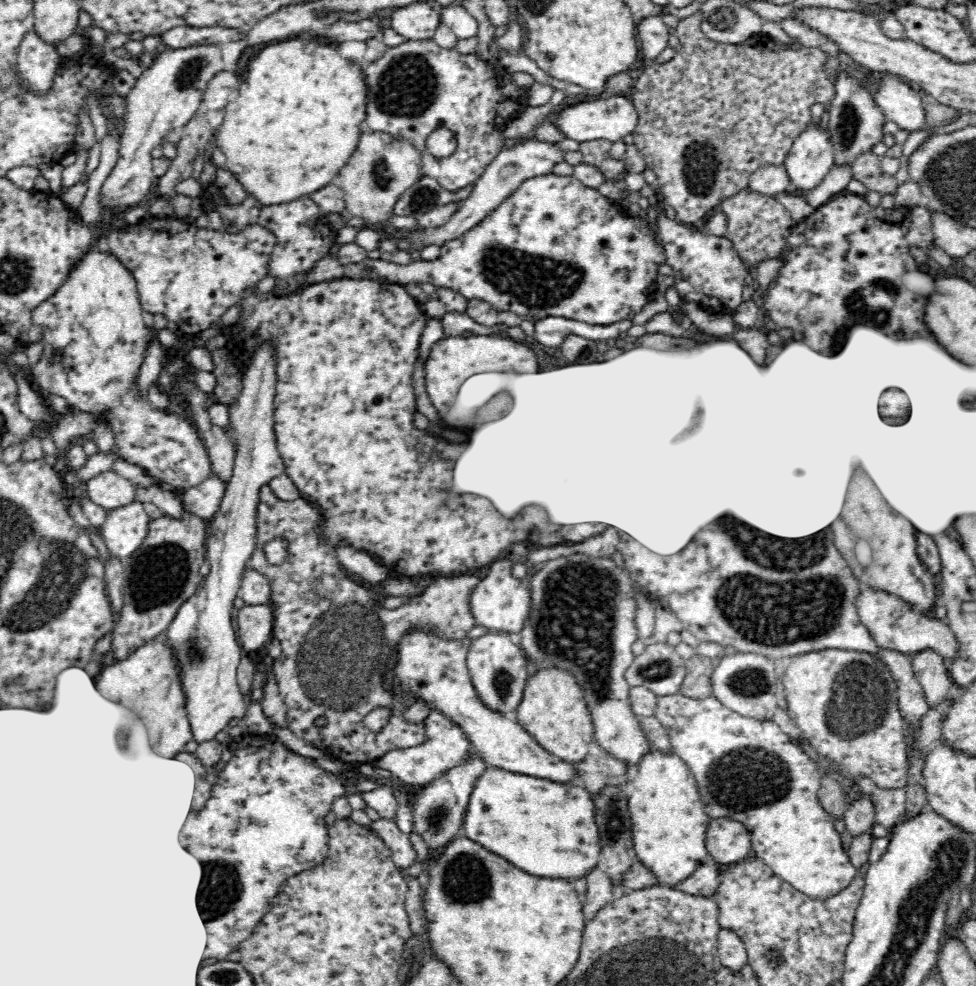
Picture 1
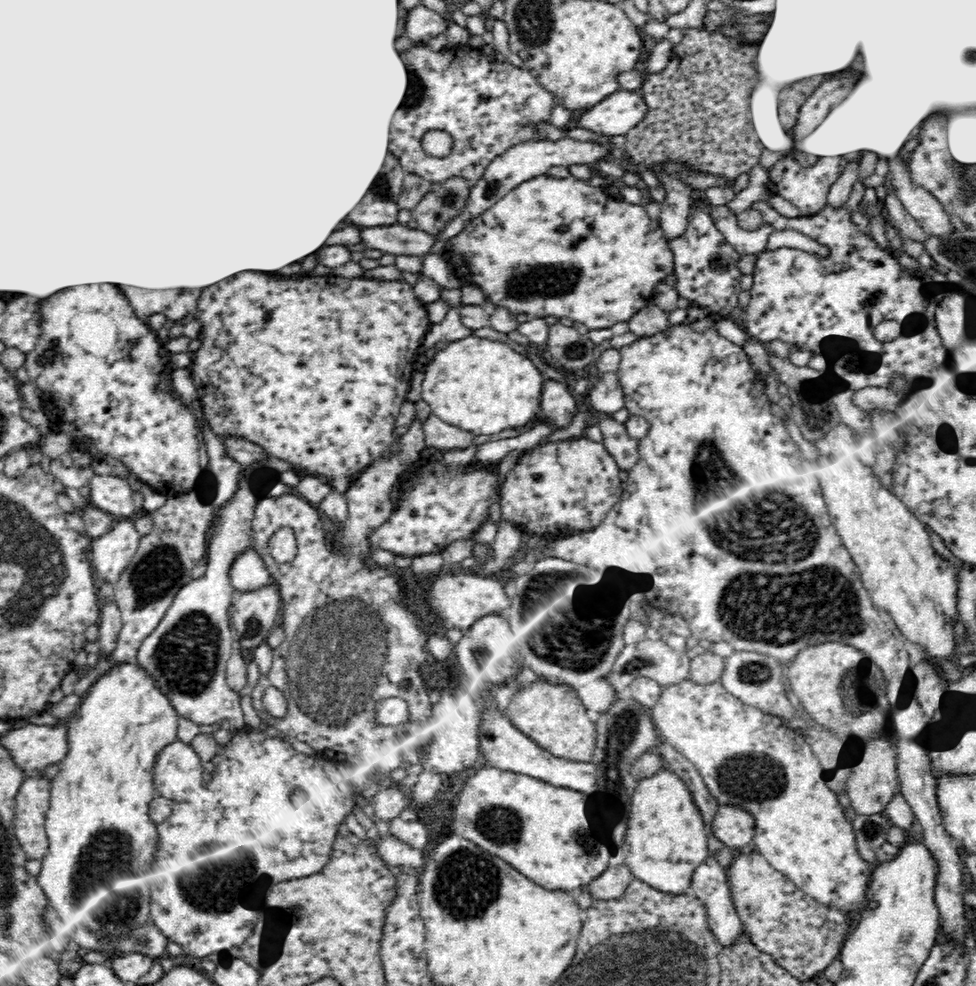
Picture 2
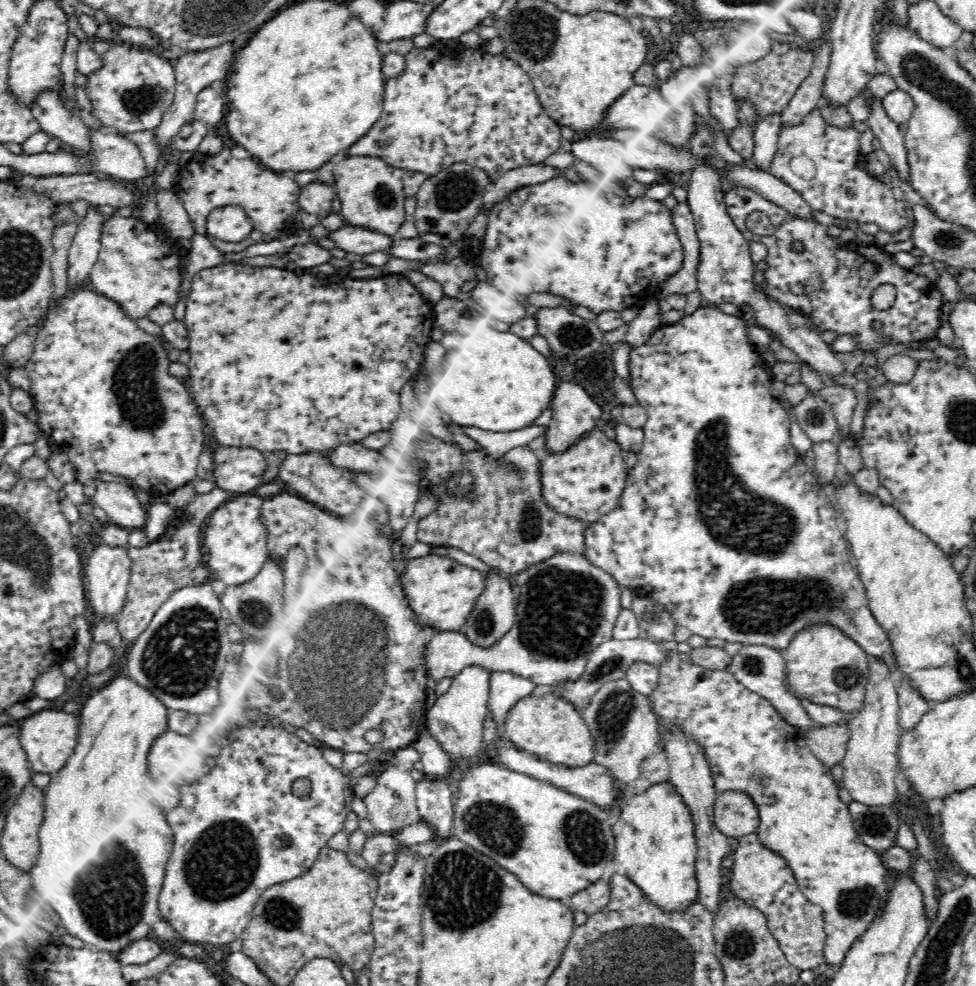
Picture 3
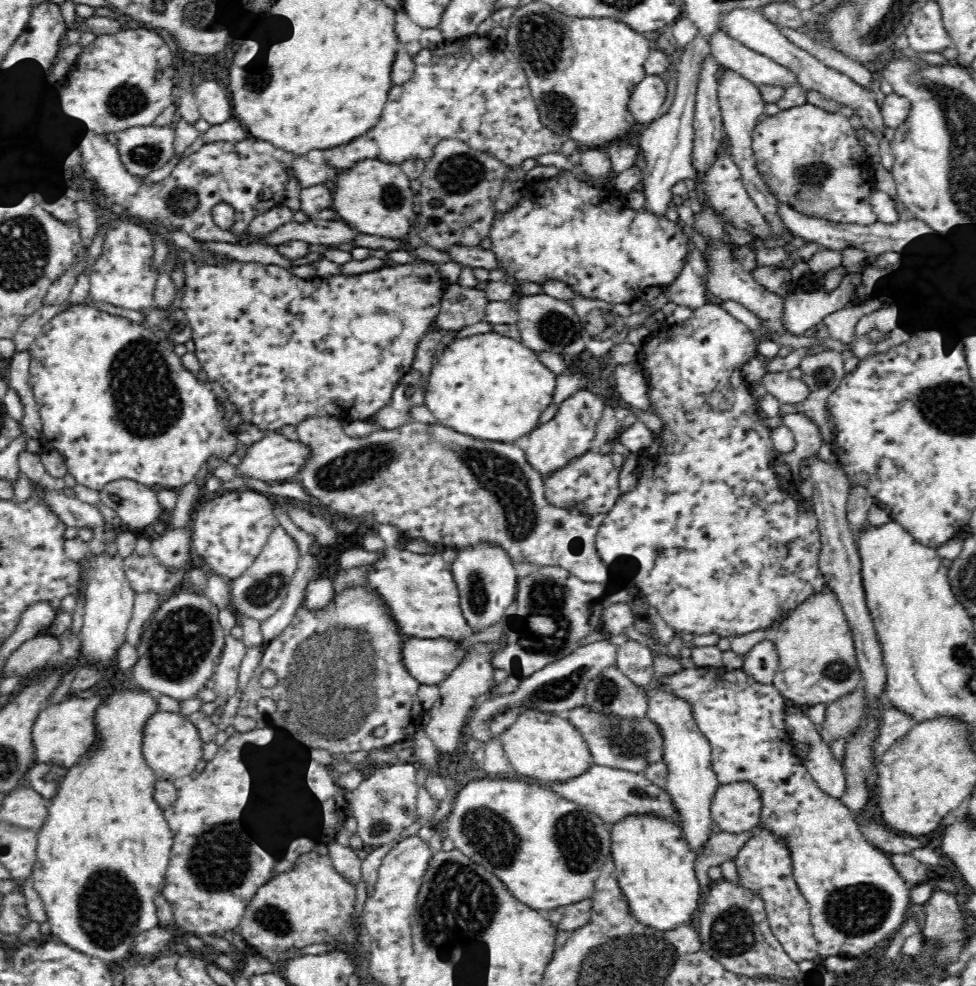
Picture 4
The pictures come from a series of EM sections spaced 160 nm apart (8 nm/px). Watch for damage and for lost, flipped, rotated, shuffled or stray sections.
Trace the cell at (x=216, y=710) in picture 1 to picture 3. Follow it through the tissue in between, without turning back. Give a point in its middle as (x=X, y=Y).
(x=179, y=658)

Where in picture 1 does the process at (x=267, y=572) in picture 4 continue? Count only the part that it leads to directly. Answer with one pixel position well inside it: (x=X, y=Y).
(x=255, y=622)

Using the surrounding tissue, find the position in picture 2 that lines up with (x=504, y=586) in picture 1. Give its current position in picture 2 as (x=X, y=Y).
(x=500, y=588)

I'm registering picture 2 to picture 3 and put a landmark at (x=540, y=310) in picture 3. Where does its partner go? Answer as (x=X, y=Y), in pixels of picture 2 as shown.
(x=533, y=316)

